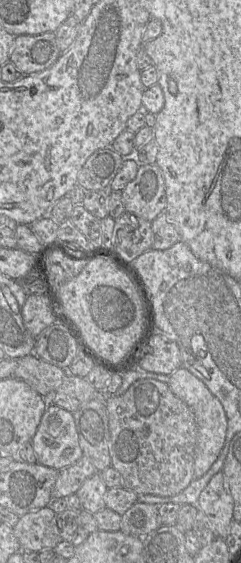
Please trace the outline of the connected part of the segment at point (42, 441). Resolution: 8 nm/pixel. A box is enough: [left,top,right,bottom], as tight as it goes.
[31,404,83,471]

